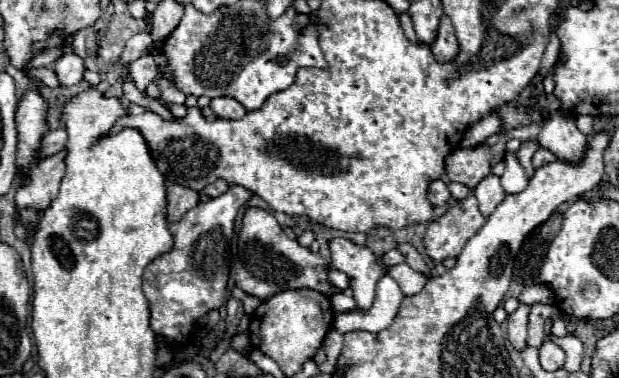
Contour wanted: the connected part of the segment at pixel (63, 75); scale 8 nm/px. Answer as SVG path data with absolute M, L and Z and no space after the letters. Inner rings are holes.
M64 54L54 62L54 72L62 86L74 86L84 78L84 60L78 54Z

